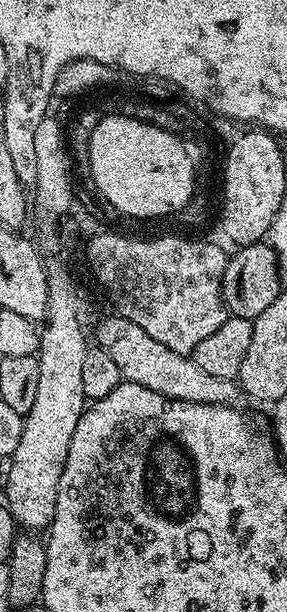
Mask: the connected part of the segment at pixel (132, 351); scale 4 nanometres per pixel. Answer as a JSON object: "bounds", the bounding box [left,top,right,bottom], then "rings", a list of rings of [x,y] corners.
{"bounds":[95,313,242,404],"rings":[[[111,313],[96,327],[95,346],[107,353],[118,365],[118,373],[125,383],[146,385],[146,389],[154,389],[154,393],[162,393],[168,399],[181,399],[187,403],[223,403],[235,404],[242,392],[233,380],[222,377],[210,377],[192,358],[182,353],[174,353],[174,349],[166,349],[159,341],[154,341],[142,328],[134,325],[125,315]]]}

